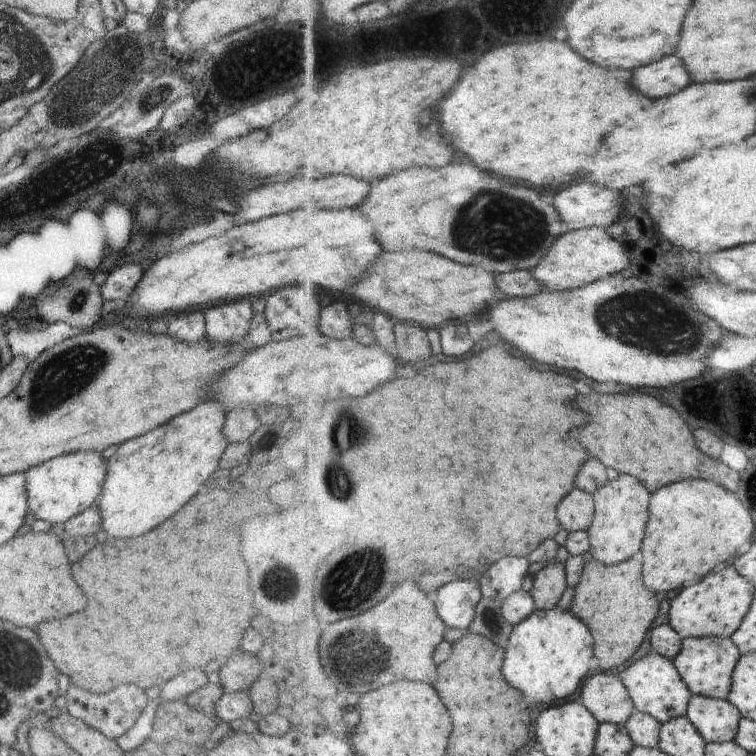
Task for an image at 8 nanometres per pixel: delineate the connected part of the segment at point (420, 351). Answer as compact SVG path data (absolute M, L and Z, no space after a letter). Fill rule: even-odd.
M401 321L395 327L398 348L402 358L408 362L420 362L432 358L432 344L428 338L428 328L417 323Z

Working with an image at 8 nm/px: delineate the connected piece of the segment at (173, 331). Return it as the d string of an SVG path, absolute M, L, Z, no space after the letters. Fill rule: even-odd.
M202 310L172 314L167 332L180 342L198 342L206 337L206 323Z

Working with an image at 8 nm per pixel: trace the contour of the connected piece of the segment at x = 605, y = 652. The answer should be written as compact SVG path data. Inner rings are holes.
M632 558L618 566L606 566L598 560L592 560L586 566L586 572L578 586L578 596L572 610L580 618L586 618L594 630L602 670L612 670L626 664L636 654L636 648L640 650L658 618L660 598L658 592L646 586L642 568L644 564L638 558Z

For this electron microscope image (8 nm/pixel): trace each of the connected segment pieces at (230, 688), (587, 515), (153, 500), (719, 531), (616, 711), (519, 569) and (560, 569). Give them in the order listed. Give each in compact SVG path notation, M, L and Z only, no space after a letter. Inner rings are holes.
M240 650L224 664L224 668L220 670L220 680L216 676L216 682L222 692L246 692L259 679L262 668L255 655Z
M574 490L566 496L566 502L560 506L562 526L570 534L574 531L590 530L596 518L596 502L594 496L586 490Z
M210 399L146 434L123 442L107 459L106 478L97 498L96 506L102 517L101 530L105 530L112 538L130 538L144 534L174 516L190 498L194 498L198 488L219 468L220 457L229 445L223 433L225 415L225 406L220 401Z
M686 480L654 494L650 534L646 536L646 582L656 590L678 590L704 580L720 564L750 550L754 516L730 490L708 480Z
M598 674L585 682L580 702L593 711L601 723L627 726L637 711L629 687L622 677L614 674Z
M504 558L502 562L496 562L486 578L482 578L484 596L504 601L512 597L522 590L524 580L530 572L530 564L529 558Z
M553 561L536 576L532 593L538 609L550 610L560 604L568 590L567 563Z

